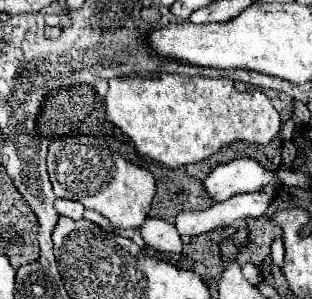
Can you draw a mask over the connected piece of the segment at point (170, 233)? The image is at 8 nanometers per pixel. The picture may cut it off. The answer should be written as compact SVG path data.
M147 217L147 221L143 221L143 225L139 227L139 233L143 237L143 241L153 247L155 251L167 251L167 253L181 253L181 237L175 229L175 225L163 221L163 219L153 219Z

